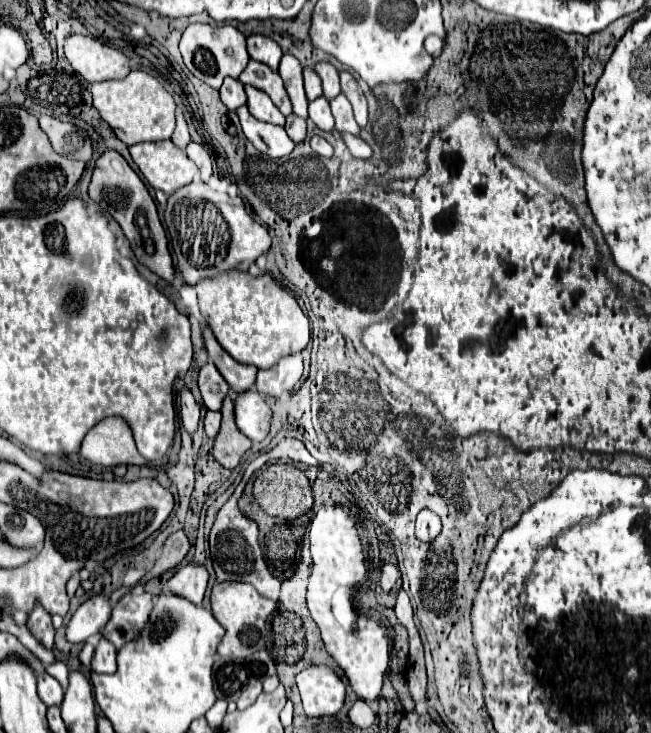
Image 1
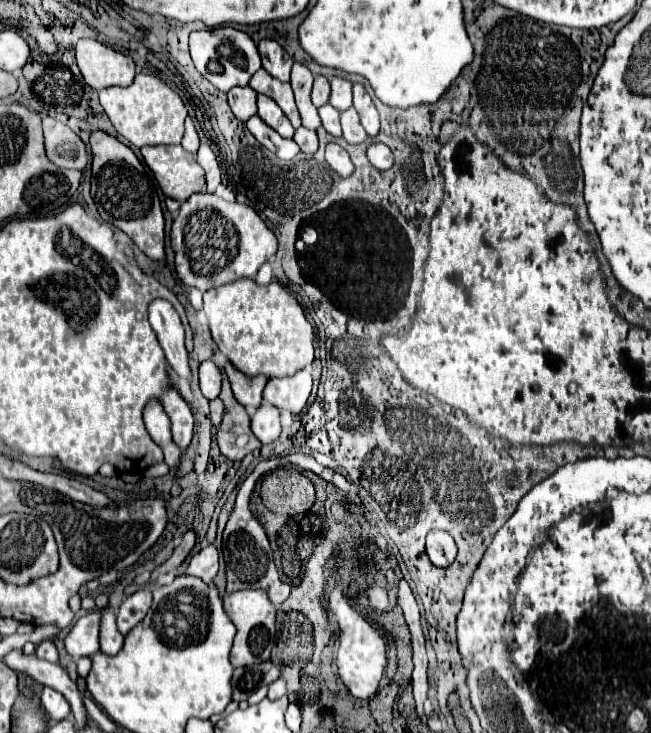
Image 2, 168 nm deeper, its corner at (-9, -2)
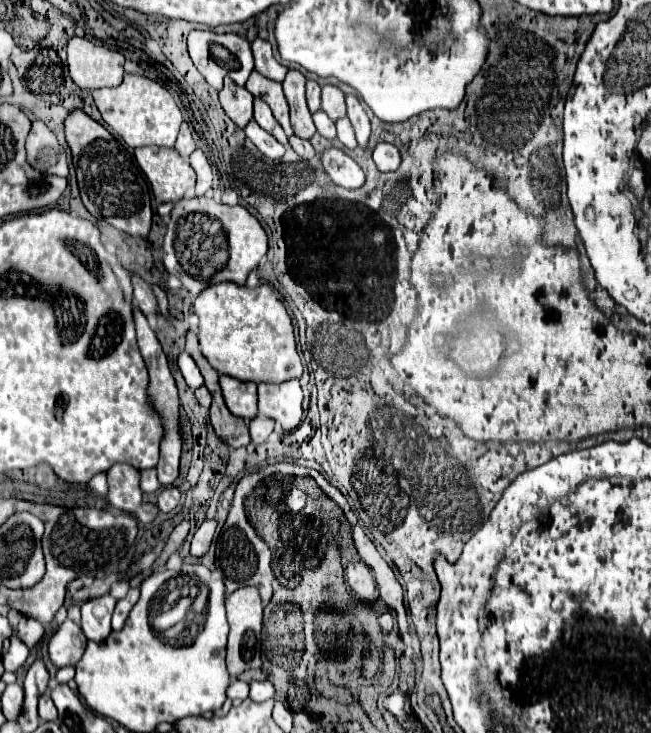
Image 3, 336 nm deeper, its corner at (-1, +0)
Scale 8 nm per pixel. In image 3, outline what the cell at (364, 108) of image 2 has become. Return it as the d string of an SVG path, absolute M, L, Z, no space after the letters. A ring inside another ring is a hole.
M347 94L345 98L347 98L347 118L351 120L351 124L355 128L359 146L365 146L367 140L369 140L369 134L371 134L369 116L363 110L363 106L361 106L361 102L359 102L359 98L355 94Z

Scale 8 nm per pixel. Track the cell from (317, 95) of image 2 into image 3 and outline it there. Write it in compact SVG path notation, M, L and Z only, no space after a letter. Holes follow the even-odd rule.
M315 80L307 82L307 104L311 112L321 108L321 86Z

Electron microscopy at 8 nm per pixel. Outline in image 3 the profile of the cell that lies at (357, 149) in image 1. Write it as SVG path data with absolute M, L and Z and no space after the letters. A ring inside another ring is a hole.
M377 144L373 150L373 162L381 172L391 172L399 166L399 150L393 144Z

